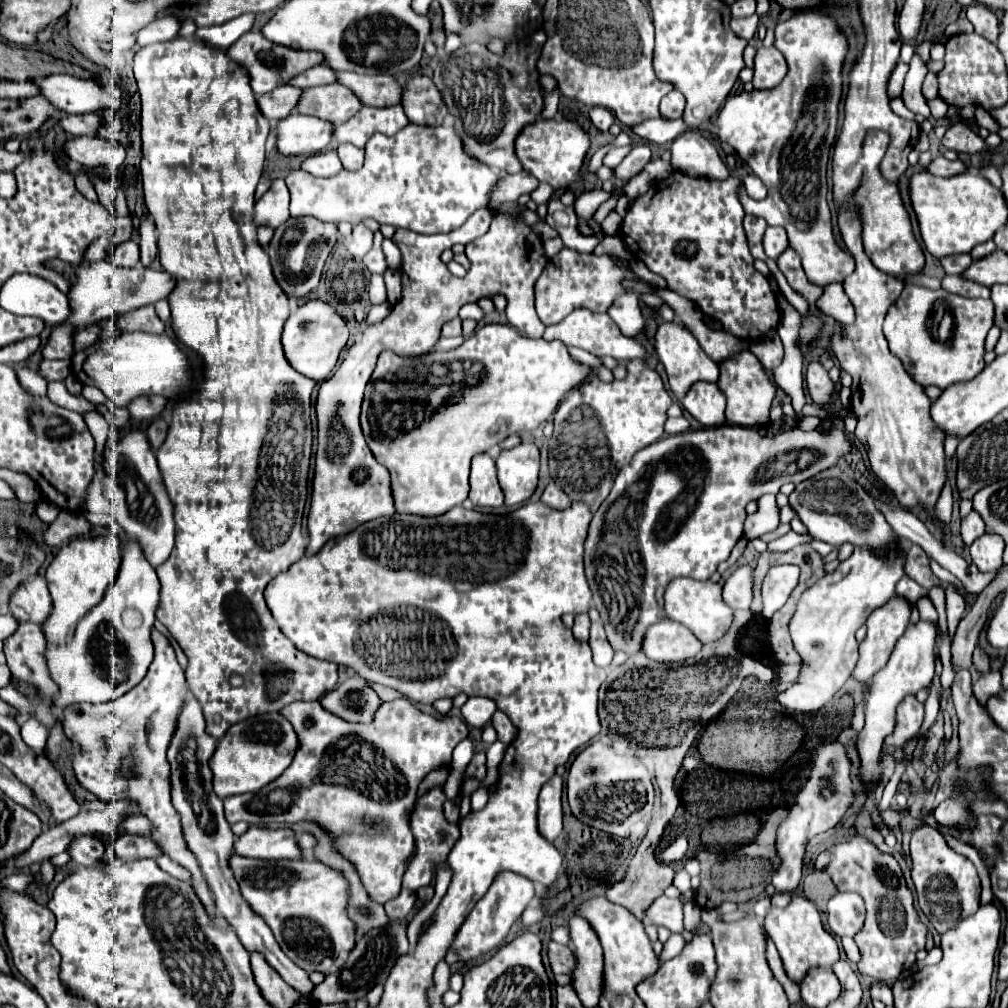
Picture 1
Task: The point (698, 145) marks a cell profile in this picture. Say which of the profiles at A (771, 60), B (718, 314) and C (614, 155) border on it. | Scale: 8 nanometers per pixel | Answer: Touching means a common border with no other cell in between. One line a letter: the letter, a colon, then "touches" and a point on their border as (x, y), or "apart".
A: apart
B: touches (701, 176)
C: apart

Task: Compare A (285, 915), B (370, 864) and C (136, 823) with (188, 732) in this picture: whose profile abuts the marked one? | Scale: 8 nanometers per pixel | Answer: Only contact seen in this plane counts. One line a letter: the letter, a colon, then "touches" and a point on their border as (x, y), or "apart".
A: touches (261, 917)
B: touches (224, 814)
C: apart

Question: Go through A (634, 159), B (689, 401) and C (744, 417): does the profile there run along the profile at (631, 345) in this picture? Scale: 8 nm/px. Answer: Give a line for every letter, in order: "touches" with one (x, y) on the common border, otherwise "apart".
A: apart
B: apart
C: apart

